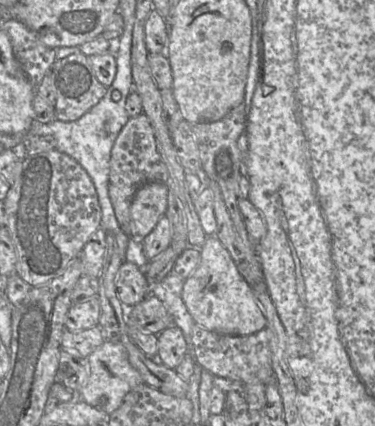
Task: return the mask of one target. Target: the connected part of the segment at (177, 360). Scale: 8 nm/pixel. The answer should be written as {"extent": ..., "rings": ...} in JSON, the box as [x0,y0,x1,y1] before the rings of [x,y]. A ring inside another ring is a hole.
{"extent":[156,325,188,370],"rings":[[[171,325],[157,335],[156,358],[166,367],[175,370],[188,353],[188,345],[182,331]]]}

